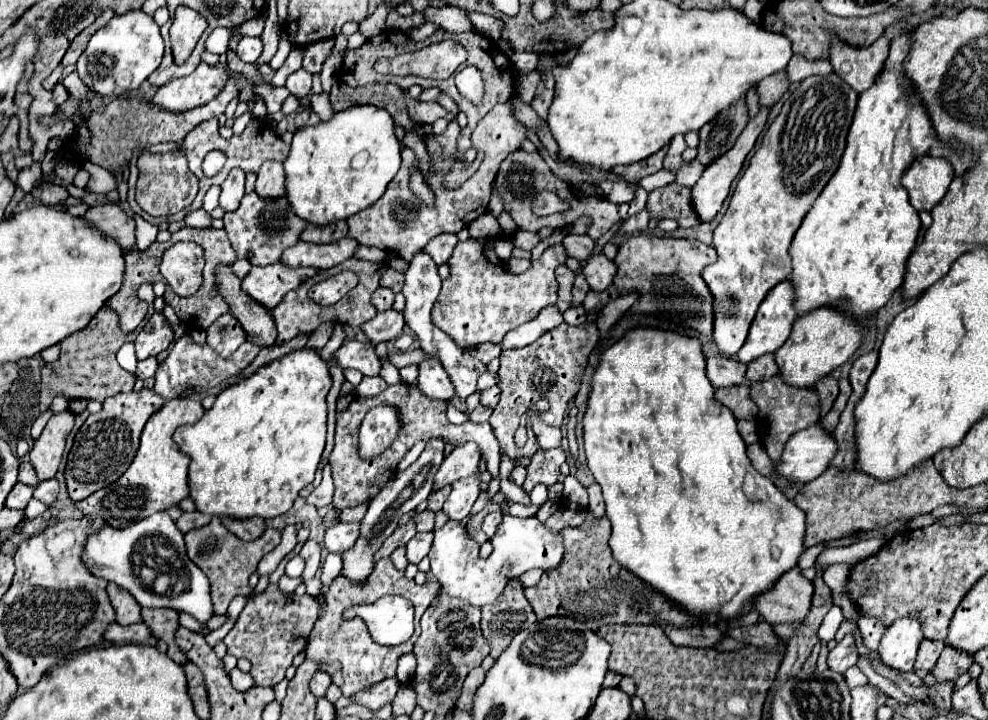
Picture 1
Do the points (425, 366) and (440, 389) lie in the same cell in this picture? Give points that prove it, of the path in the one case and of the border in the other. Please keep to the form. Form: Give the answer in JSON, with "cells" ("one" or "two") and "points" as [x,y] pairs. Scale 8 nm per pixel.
{"cells":"one","points":[[428,373]]}

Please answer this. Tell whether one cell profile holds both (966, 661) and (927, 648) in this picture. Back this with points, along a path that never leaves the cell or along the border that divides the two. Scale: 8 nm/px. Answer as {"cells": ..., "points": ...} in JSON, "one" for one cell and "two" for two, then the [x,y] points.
{"cells":"two","points":[[930,671],[934,666],[936,666],[937,659],[939,659],[939,655],[941,655],[943,649],[946,646]]}

